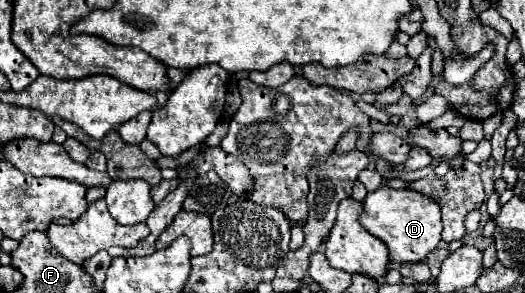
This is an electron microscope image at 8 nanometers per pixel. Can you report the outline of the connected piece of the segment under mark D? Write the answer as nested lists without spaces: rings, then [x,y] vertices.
[[[378,187],[376,191],[368,193],[364,199],[364,211],[358,217],[360,225],[382,239],[390,249],[392,263],[416,263],[422,261],[430,251],[436,249],[440,243],[442,221],[440,221],[440,207],[430,197],[424,197],[412,189],[392,189],[392,187]]]

